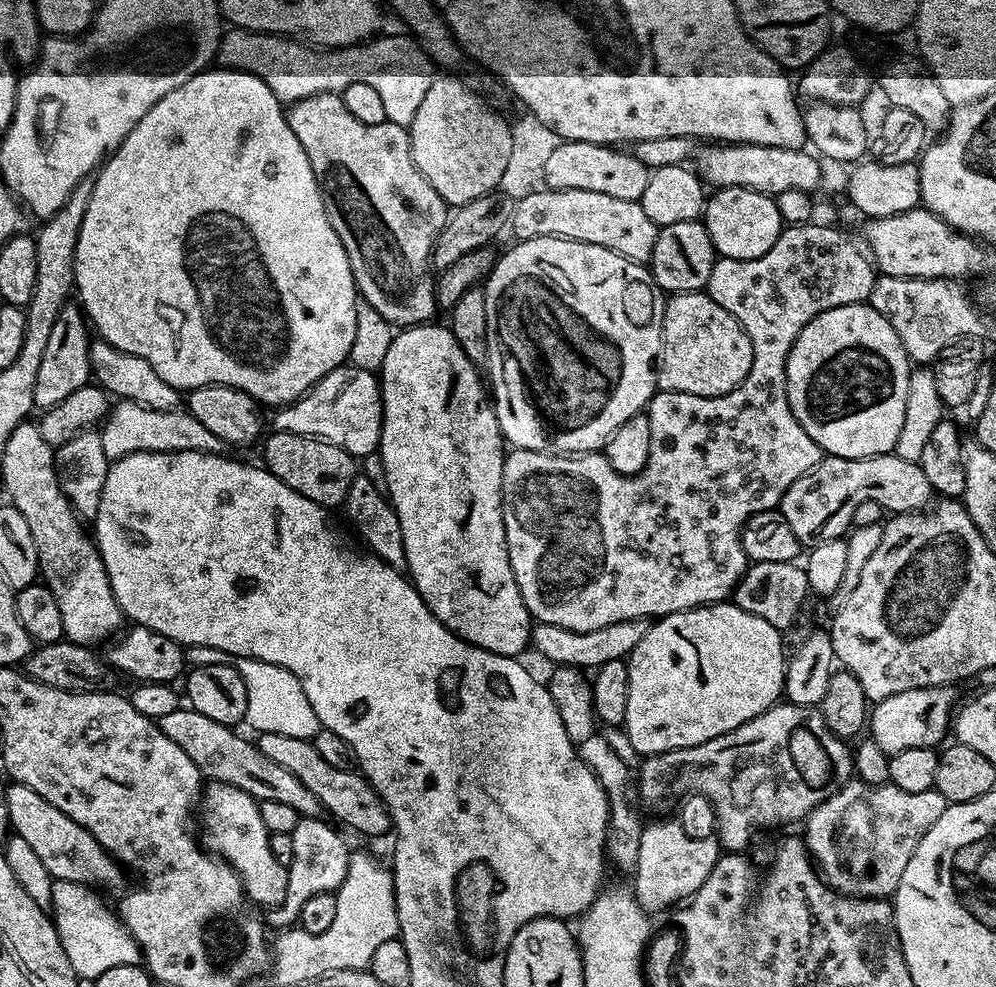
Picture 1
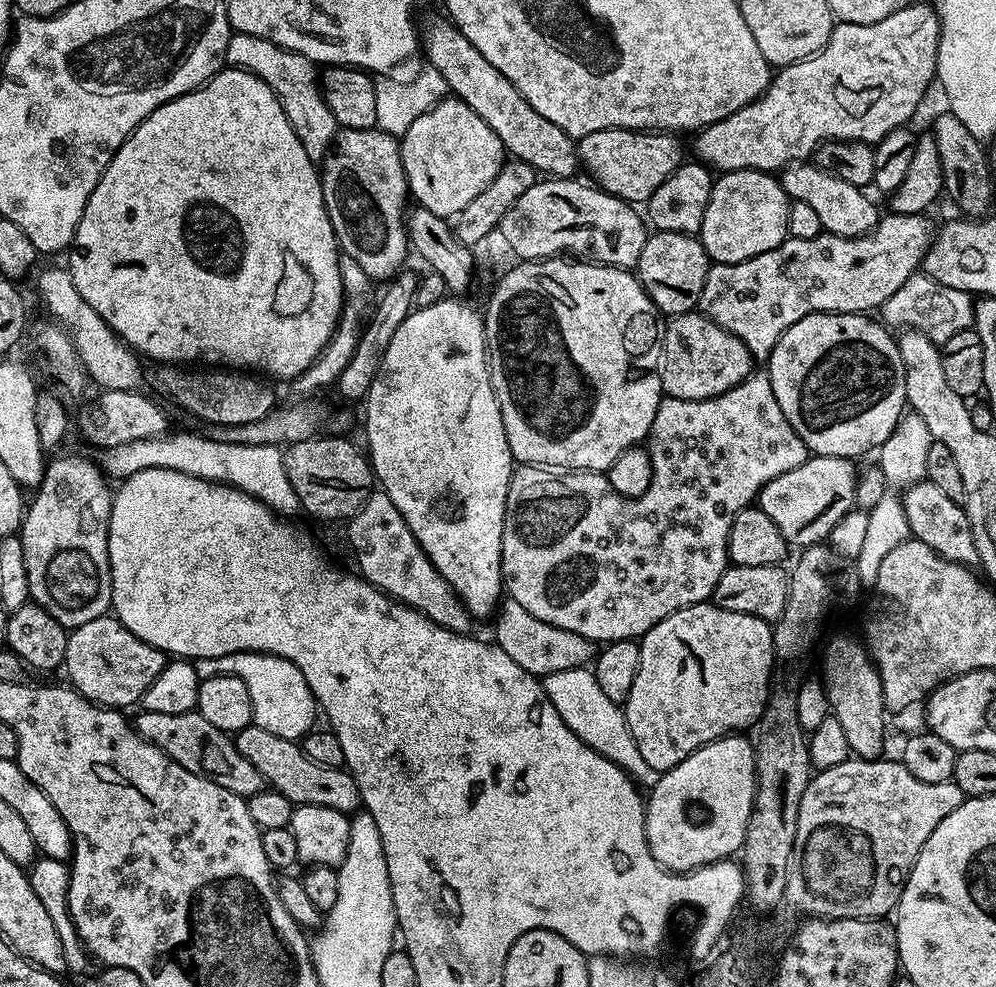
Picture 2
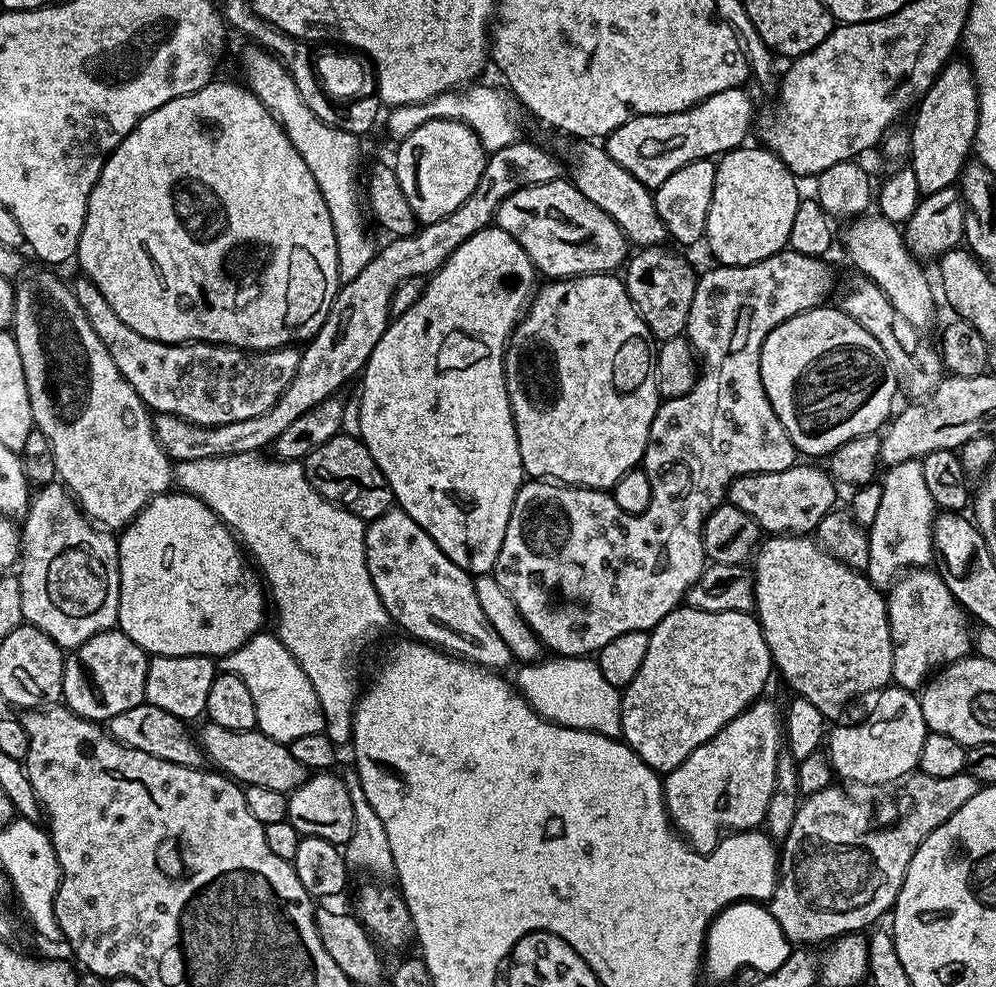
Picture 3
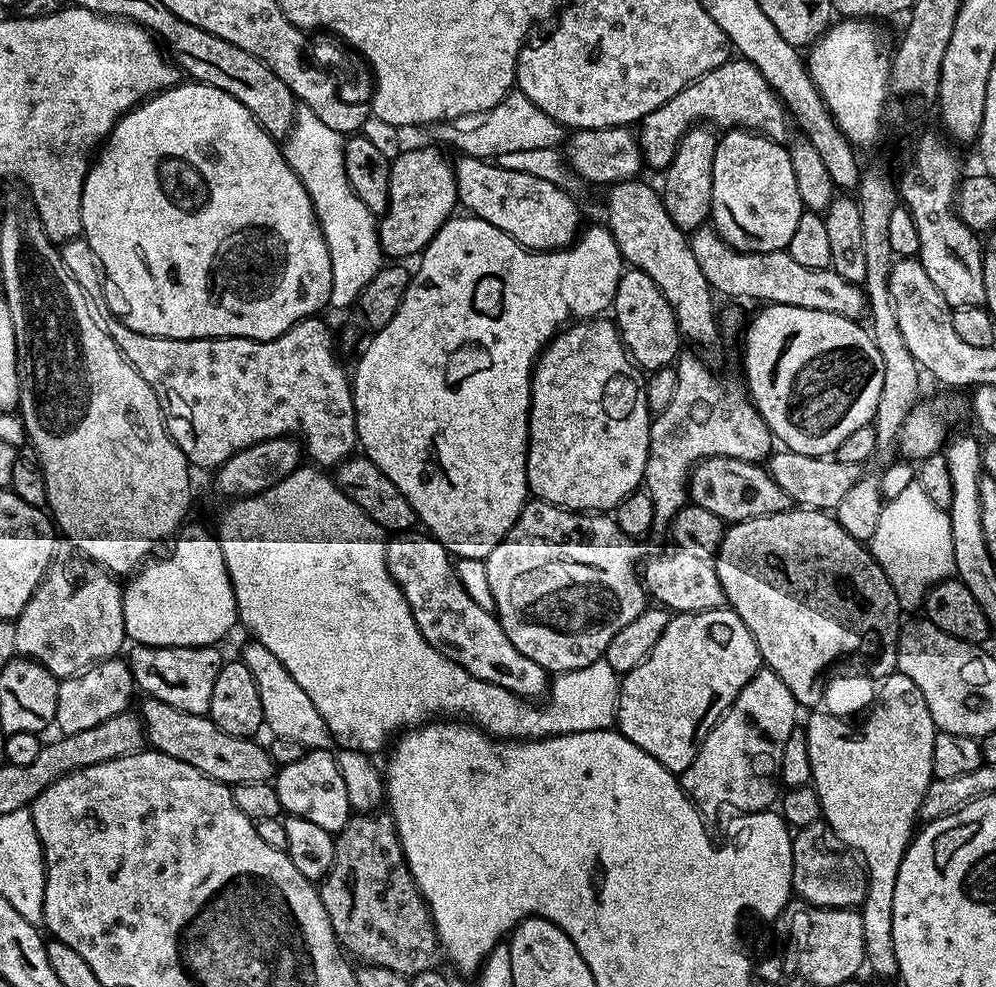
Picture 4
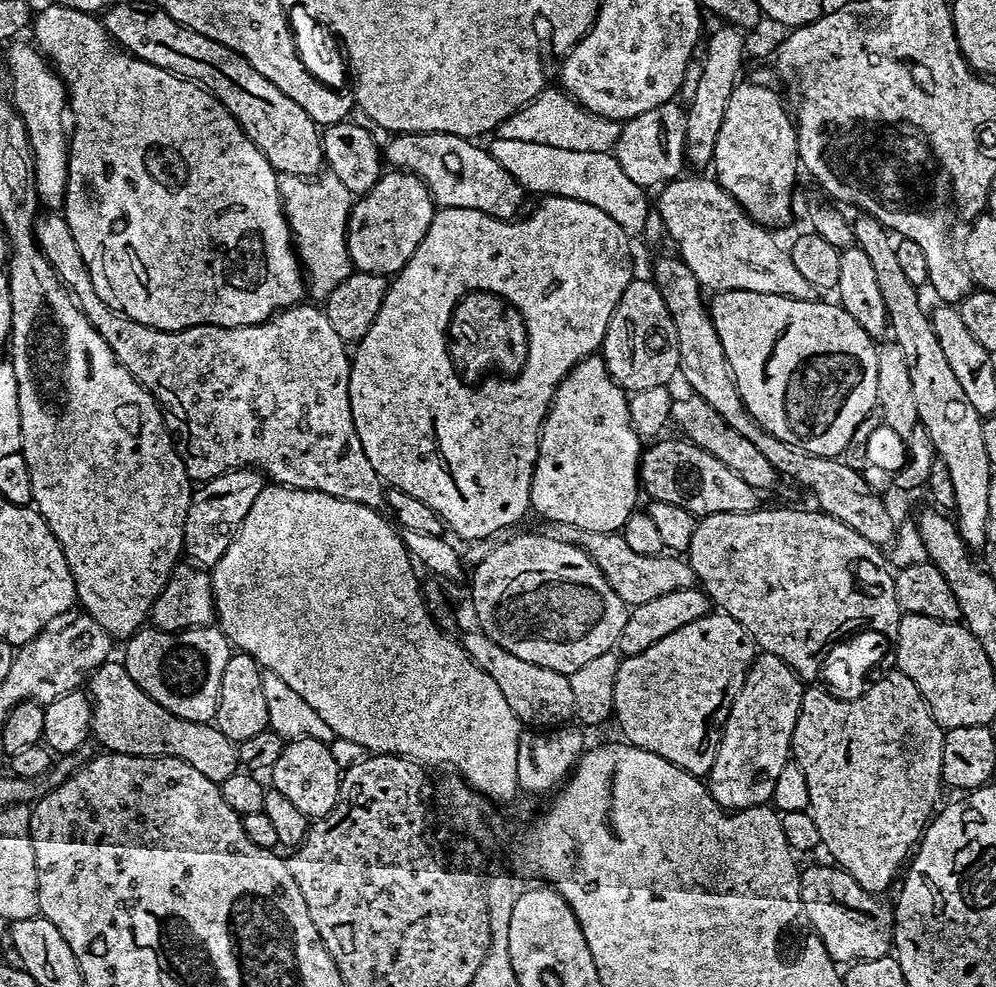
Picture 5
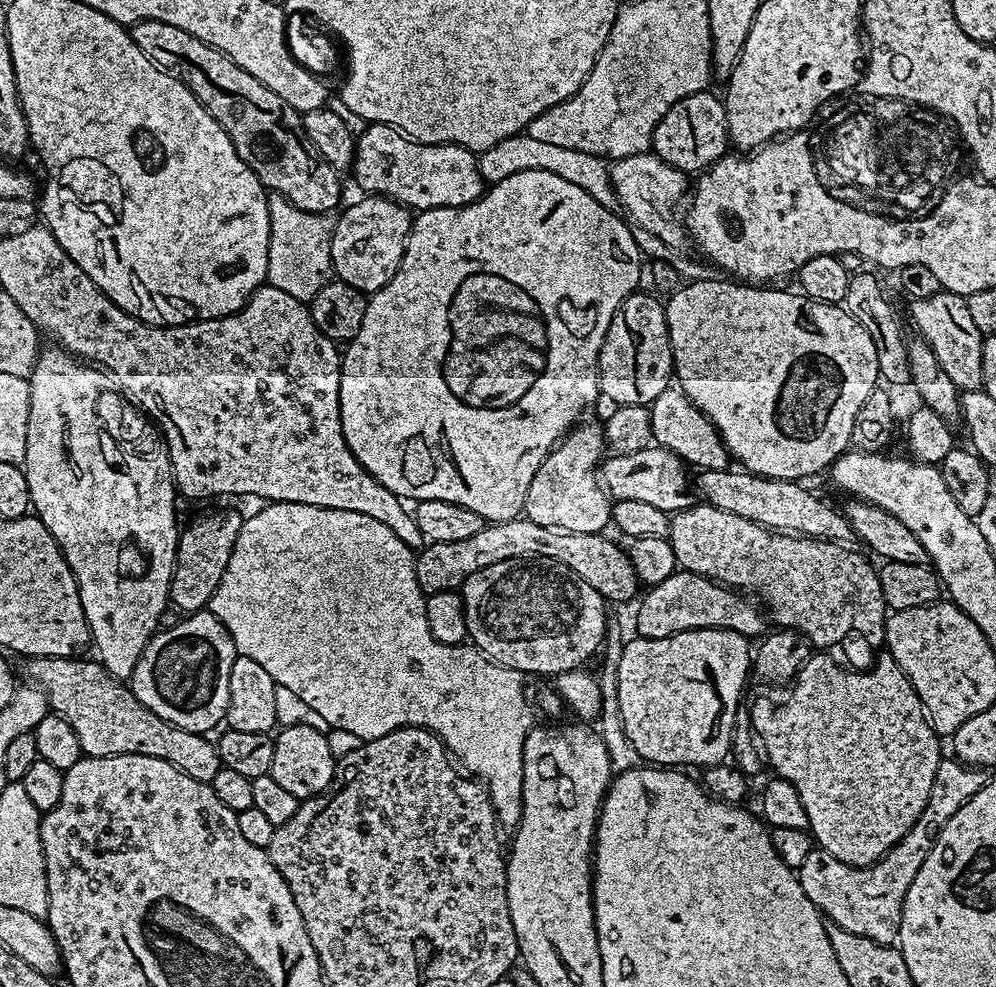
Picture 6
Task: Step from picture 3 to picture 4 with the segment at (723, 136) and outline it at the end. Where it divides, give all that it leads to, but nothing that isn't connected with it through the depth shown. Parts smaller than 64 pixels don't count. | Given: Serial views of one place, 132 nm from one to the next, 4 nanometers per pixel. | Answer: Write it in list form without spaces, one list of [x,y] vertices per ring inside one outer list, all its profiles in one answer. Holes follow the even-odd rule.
[[[729,58],[722,66],[702,74],[693,84],[688,84],[681,92],[674,94],[674,98],[670,98],[670,102],[658,106],[658,110],[646,114],[643,120],[639,121],[638,139],[645,165],[649,169],[651,167],[660,168],[659,170],[667,169],[669,162],[672,161],[678,150],[682,137],[697,125],[711,126],[716,130],[747,130],[765,136],[766,139],[773,140],[775,144],[782,145],[787,145],[793,135],[790,113],[784,103],[780,101],[780,96],[768,85],[766,78],[762,78],[760,71],[743,58]]]

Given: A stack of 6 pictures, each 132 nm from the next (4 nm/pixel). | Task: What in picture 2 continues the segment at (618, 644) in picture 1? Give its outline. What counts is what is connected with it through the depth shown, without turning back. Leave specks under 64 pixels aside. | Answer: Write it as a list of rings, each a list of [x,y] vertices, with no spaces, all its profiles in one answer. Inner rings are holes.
[[[510,598],[501,599],[494,613],[495,620],[494,643],[502,650],[506,650],[506,654],[510,654],[510,658],[514,658],[514,662],[518,662],[518,666],[522,666],[524,672],[529,672],[537,678],[558,674],[558,670],[574,670],[591,665],[598,652],[597,645],[582,638],[582,634],[550,626],[542,622],[542,618],[534,618],[530,610],[526,610]]]

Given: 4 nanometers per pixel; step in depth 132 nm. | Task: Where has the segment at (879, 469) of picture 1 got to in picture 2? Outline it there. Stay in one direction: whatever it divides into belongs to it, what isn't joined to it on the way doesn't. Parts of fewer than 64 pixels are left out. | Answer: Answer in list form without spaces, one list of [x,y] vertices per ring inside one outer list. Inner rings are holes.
[[[809,455],[808,460],[802,462],[802,466],[786,470],[786,474],[774,478],[774,482],[766,482],[758,497],[758,506],[772,519],[774,526],[782,530],[782,538],[786,538],[789,545],[800,544],[799,547],[805,549],[812,544],[823,544],[834,530],[834,526],[838,526],[842,514],[852,511],[856,503],[854,490],[858,479],[858,468],[852,464],[855,463],[847,456]],[[927,478],[919,480],[917,484],[907,485],[903,489],[902,499],[908,530],[915,539],[926,542],[926,546],[933,548],[942,558],[950,562],[969,566],[979,565],[980,555],[974,546],[970,518],[961,501],[946,498],[946,493],[938,490],[938,486],[934,486],[934,482]]]

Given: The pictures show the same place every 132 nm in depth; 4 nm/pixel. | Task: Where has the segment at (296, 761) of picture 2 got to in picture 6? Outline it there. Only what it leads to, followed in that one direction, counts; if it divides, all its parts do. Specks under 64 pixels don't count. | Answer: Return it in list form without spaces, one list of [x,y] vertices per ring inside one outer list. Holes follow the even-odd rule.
[[[34,656],[27,661],[29,681],[35,682],[39,687],[44,689],[44,693],[48,696],[49,709],[55,715],[61,716],[66,722],[70,722],[70,726],[74,730],[74,734],[78,734],[78,742],[80,743],[80,750],[86,756],[121,756],[122,754],[142,754],[150,758],[162,758],[166,762],[170,762],[178,770],[182,770],[186,774],[190,774],[190,778],[194,778],[203,784],[211,784],[214,774],[218,774],[218,770],[222,767],[220,763],[220,755],[216,749],[215,743],[209,739],[207,735],[191,732],[190,730],[182,730],[178,726],[174,726],[170,722],[166,722],[162,718],[158,718],[158,714],[154,714],[154,710],[150,710],[146,706],[142,706],[142,702],[138,702],[138,698],[132,692],[131,687],[127,683],[121,682],[116,677],[111,676],[104,665],[100,663],[99,659],[92,658],[92,660],[80,660],[84,658],[77,658],[76,656]]]

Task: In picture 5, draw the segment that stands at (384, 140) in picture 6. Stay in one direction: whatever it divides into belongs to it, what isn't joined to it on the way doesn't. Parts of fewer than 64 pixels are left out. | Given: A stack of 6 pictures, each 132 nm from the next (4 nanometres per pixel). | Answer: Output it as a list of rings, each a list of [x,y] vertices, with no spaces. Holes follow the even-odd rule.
[[[402,132],[391,137],[382,156],[393,169],[412,172],[430,190],[432,199],[440,208],[465,208],[490,214],[499,220],[510,220],[521,215],[524,187],[509,172],[502,170],[489,154],[487,147],[473,142],[467,136],[445,132]]]

